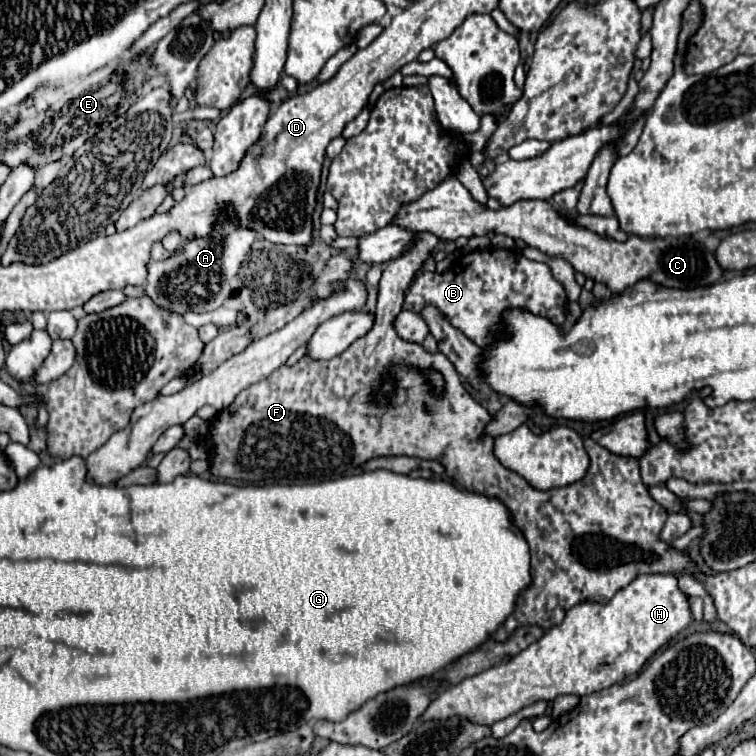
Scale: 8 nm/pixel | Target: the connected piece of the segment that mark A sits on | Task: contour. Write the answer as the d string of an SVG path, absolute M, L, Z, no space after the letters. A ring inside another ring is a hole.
M226 208L222 218L218 218L218 226L214 226L214 230L206 238L184 240L182 250L176 256L170 256L160 262L150 260L150 266L146 266L148 276L142 290L148 298L152 298L158 308L170 310L172 314L216 310L232 294L230 280L238 274L240 264L248 256L254 240L254 230L238 226L238 220ZM176 278L184 278L184 282Z

